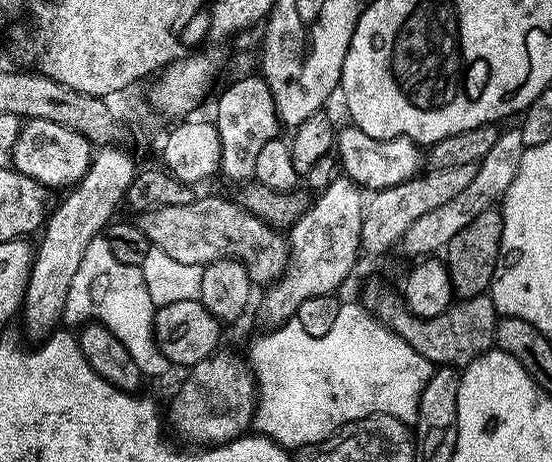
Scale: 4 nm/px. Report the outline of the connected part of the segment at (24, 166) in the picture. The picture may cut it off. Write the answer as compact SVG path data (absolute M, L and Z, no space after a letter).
M46 118L27 121L21 127L16 145L10 151L11 163L16 171L33 176L45 186L68 184L87 174L94 155L94 145L82 134L58 126L58 122L46 122Z

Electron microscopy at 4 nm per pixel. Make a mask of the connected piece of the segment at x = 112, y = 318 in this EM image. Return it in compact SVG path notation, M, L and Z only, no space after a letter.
M106 238L94 239L86 246L81 268L74 275L72 290L66 298L63 319L77 326L91 320L104 324L122 342L122 346L128 348L145 377L160 376L169 371L169 362L156 339L154 305L146 288L143 270L118 259Z

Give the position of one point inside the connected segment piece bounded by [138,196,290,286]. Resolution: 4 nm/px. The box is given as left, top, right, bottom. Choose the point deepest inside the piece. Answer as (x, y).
(210, 229)

